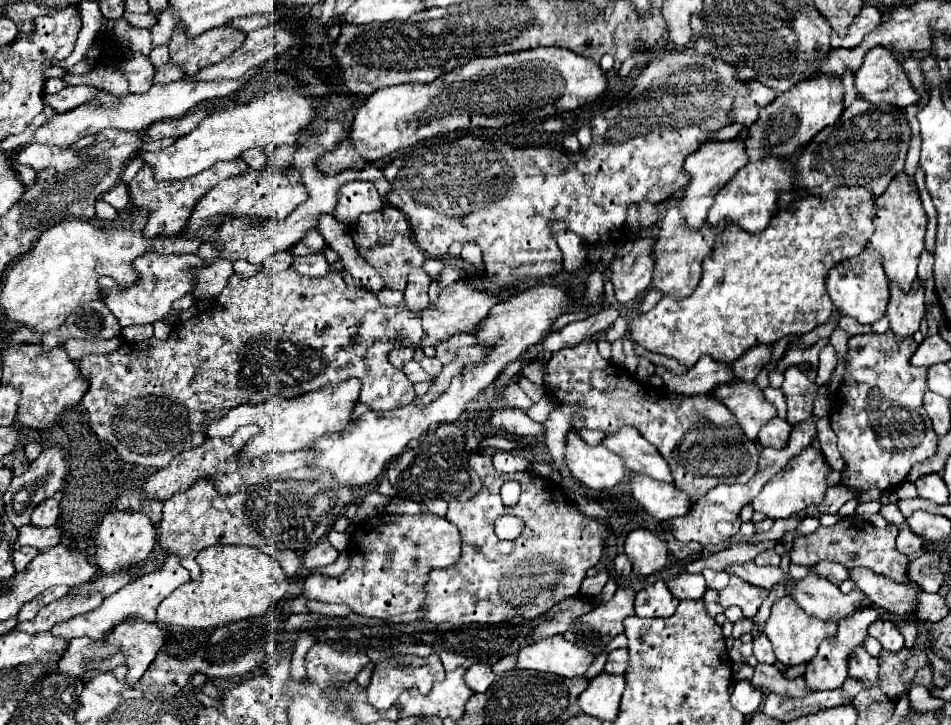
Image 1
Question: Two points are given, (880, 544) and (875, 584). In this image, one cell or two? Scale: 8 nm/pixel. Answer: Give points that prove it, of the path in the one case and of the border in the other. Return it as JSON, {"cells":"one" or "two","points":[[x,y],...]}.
{"cells":"two","points":[[848,570],[855,567],[872,569],[876,574],[884,575],[897,583],[904,583],[906,586],[912,587],[918,594]]}

